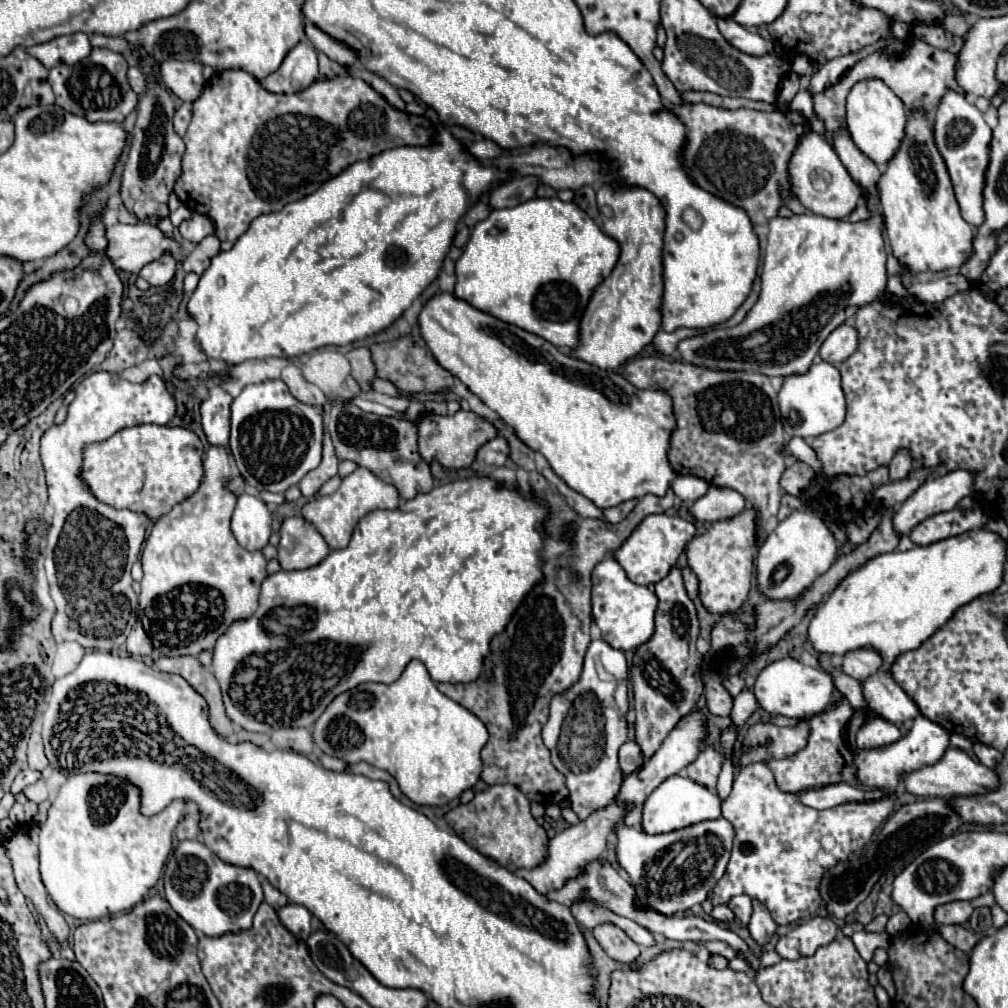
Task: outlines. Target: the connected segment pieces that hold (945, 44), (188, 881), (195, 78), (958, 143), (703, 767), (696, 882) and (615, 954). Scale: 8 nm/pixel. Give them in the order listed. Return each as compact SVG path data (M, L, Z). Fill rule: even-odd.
M916 25L912 29L914 37L920 37L924 39L926 43L938 47L938 49L944 49L944 51L952 51L952 53L958 53L960 47L962 47L962 39L960 37L954 37L952 33L944 31L940 25Z
M180 841L180 845L174 849L166 863L164 871L164 887L166 887L166 899L172 905L172 909L190 923L196 931L204 935L224 935L226 931L240 931L250 927L254 911L262 903L262 887L258 881L258 875L250 867L236 867L230 863L224 863L218 855L214 855L202 841Z
M164 61L158 67L164 85L182 101L194 101L202 93L202 65L194 61Z
M948 91L934 115L934 141L936 147L946 163L948 175L954 185L956 201L960 205L964 221L970 225L982 225L984 223L984 211L982 211L982 187L984 187L984 173L988 167L988 145L992 139L992 129L986 125L982 113L960 93ZM966 147L966 157L962 152Z
M706 745L704 749L700 749L696 761L692 761L686 767L686 775L696 783L702 783L704 787L714 789L720 769L722 769L722 755L714 747Z
M718 817L660 835L618 825L616 835L618 863L630 875L638 903L642 903L642 907L654 907L654 911L662 911L664 915L674 915L702 903L714 883L724 875L734 841L734 827L728 819Z
M614 925L594 927L594 937L614 961L634 965L636 959L640 957L640 945L636 945L622 929Z

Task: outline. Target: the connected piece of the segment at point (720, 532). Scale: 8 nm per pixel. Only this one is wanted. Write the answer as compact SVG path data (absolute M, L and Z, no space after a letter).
M744 509L742 513L712 523L706 533L694 535L694 539L686 545L688 567L696 573L700 581L700 599L704 607L714 613L722 615L722 611L738 611L744 605L754 573L754 545L756 545L756 509Z

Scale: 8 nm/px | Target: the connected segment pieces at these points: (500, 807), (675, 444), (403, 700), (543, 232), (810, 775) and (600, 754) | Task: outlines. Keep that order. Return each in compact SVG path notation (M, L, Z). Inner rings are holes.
M492 785L490 789L476 793L468 805L458 805L444 815L444 821L452 827L460 839L470 843L482 855L498 859L508 871L534 869L544 863L548 853L546 831L534 821L530 813L530 801L514 785Z
M650 355L628 361L622 377L638 389L666 391L672 397L676 429L670 435L668 461L676 473L698 475L712 485L738 491L748 501L748 507L760 511L760 525L778 513L782 497L778 481L786 467L786 457L780 449L786 437L780 423L776 391L768 375L706 369Z
M412 659L404 667L402 675L390 685L362 683L338 695L314 723L312 737L316 747L326 755L344 759L346 763L366 761L378 769L388 771L412 803L440 807L458 799L462 791L472 789L472 785L478 781L478 775L482 771L480 749L486 745L488 731L474 713L440 693L436 689L436 683L430 679L426 667L418 659Z
M534 197L534 199L530 199L530 201L522 203L522 205L516 205L516 207L494 209L484 221L478 221L478 223L476 223L476 227L474 227L474 231L472 231L472 235L470 235L466 247L464 247L462 257L456 261L456 277L458 277L458 283L456 283L454 295L456 295L458 299L464 299L466 303L470 303L472 307L476 307L478 311L484 311L484 313L494 315L494 317L498 317L498 319L502 319L502 321L506 321L506 323L512 323L512 325L516 325L516 327L520 327L520 329L524 329L524 331L530 331L530 333L534 333L534 335L540 335L542 339L554 343L556 347L570 347L570 349L572 349L572 347L580 345L580 319L582 319L582 315L584 315L584 311L586 311L586 305L588 305L588 301L590 301L590 297L592 297L596 285L598 285L600 281L604 281L604 279L610 275L610 271L614 269L614 265L616 265L616 261L618 261L618 253L620 253L618 241L612 239L612 237L608 237L608 235L596 225L596 221L594 221L590 215L586 215L576 203L572 203L572 201L566 203L566 201L560 201L558 197ZM494 227L498 227L498 233L496 233L496 235L490 233L490 229L494 229Z
M834 691L834 701L836 701L834 709L818 713L810 719L810 737L808 737L806 749L802 749L796 755L782 759L782 761L768 761L768 765L776 777L776 783L782 791L798 793L804 789L814 789L814 787L824 787L830 783L844 781L844 775L842 775L844 757L838 751L844 749L844 745L846 745L844 729L852 717L852 707L850 707L848 699L838 691Z
M592 641L582 677L564 695L556 695L550 703L550 715L542 729L544 745L552 753L552 765L564 775L570 789L572 809L586 819L598 807L614 801L622 785L622 769L618 765L618 749L628 739L628 665L622 651L612 649L606 641Z

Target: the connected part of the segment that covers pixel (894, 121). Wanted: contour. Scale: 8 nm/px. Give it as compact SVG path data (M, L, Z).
M880 79L860 81L858 85L852 87L846 103L846 127L856 147L866 157L870 157L878 167L884 169L886 163L896 155L898 147L902 145L906 119L908 117L902 101Z

